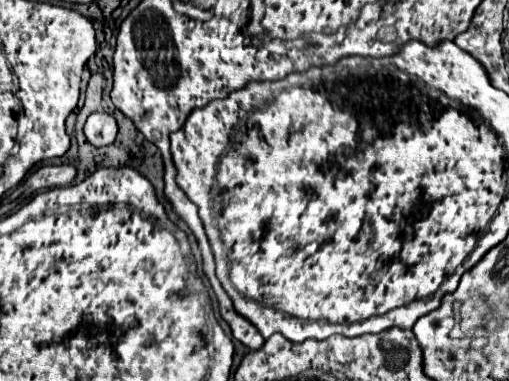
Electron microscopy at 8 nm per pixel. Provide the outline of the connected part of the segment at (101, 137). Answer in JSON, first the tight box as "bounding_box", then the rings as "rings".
{"bounding_box":[84,111,118,147],"rings":[[[102,111],[92,113],[86,119],[84,135],[86,135],[88,143],[92,143],[94,147],[106,147],[106,145],[114,143],[116,133],[118,133],[118,125],[116,125],[114,117],[108,113],[102,113]]]}

